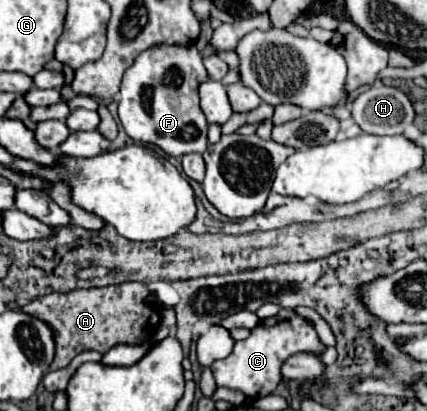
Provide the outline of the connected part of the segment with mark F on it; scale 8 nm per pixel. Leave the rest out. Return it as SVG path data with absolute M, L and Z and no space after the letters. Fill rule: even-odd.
M154 46L142 52L124 72L118 116L126 134L144 144L162 148L168 156L204 152L208 122L198 106L196 88L206 78L206 68L196 46Z

